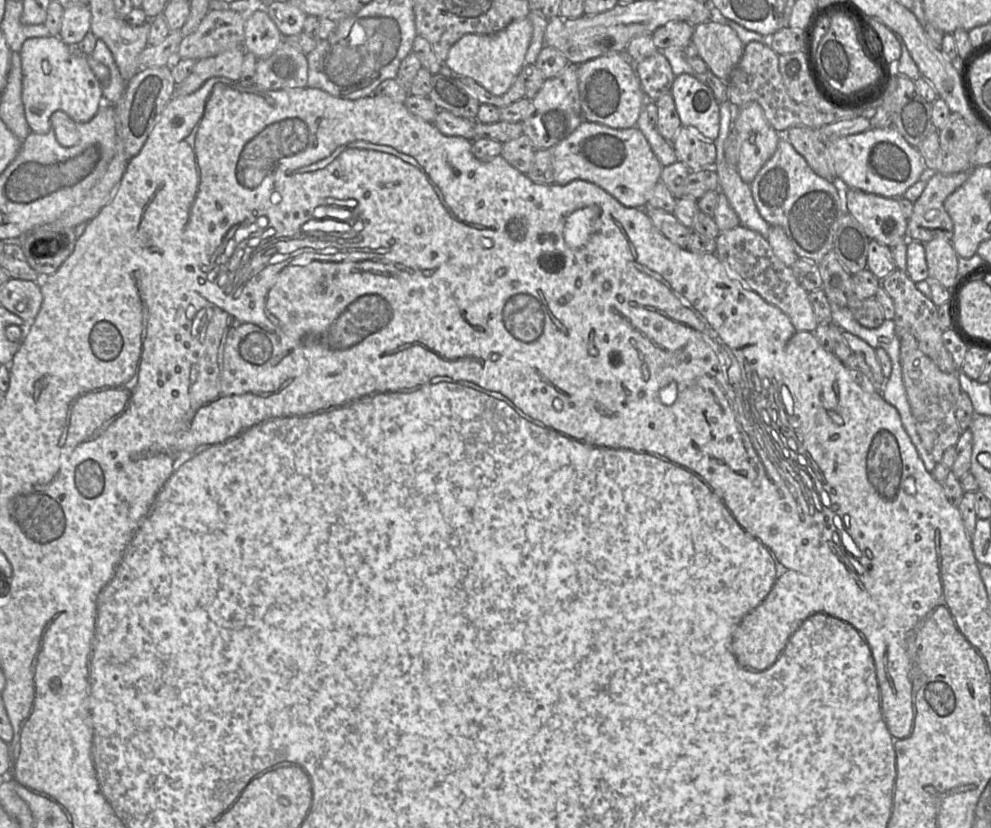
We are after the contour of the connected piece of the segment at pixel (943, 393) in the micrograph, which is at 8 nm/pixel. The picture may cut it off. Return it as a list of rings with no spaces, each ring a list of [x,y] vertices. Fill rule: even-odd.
[[[903,335],[899,340],[903,383],[915,421],[916,430],[927,451],[932,455],[936,463],[940,463],[945,450],[952,446],[955,447],[962,433],[956,419],[957,401],[962,391],[959,379],[957,374],[945,373],[940,370],[932,359],[919,349],[917,341],[912,335]]]

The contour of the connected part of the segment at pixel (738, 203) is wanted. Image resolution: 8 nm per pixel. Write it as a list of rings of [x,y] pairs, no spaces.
[[[728,100],[720,105],[719,135],[713,141],[716,147],[714,169],[718,177],[719,191],[726,196],[740,220],[740,225],[766,238],[771,226],[761,217],[753,199],[750,184],[745,183],[737,168],[732,168],[725,160],[724,144],[731,126],[731,114],[733,115],[733,121],[735,121],[739,109],[738,106]]]

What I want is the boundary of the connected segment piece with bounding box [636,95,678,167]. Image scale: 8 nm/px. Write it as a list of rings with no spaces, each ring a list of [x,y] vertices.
[[[644,95],[644,101],[642,104],[640,116],[638,118],[636,127],[642,132],[646,140],[648,141],[653,153],[659,160],[663,167],[667,167],[678,161],[676,153],[670,142],[665,140],[653,127],[649,120],[647,114],[647,105],[651,100]]]

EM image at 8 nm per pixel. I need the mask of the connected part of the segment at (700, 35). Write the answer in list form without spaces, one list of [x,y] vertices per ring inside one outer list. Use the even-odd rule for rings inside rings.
[[[708,21],[694,27],[691,43],[708,70],[727,82],[742,58],[744,44],[729,26]]]

